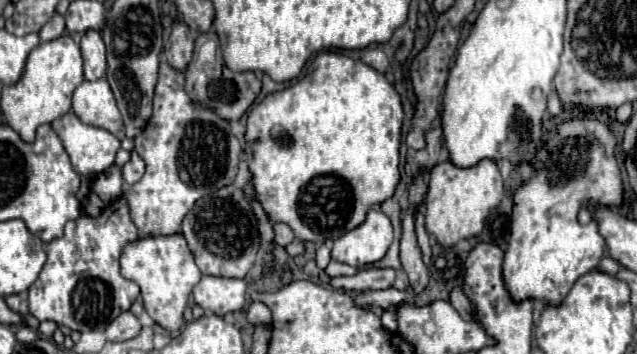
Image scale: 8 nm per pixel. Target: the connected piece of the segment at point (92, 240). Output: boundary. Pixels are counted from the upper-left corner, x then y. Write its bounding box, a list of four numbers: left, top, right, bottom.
[28,198,140,332]

